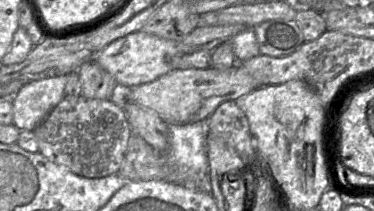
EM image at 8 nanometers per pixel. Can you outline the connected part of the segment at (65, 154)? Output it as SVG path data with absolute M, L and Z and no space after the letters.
M64 98L35 128L38 149L50 161L68 167L73 173L86 178L101 178L118 173L132 129L124 109L110 100Z

